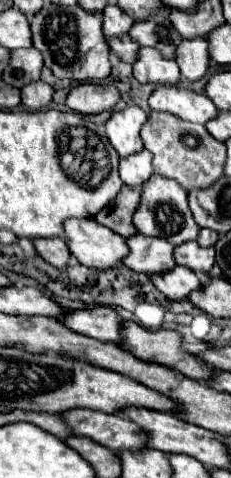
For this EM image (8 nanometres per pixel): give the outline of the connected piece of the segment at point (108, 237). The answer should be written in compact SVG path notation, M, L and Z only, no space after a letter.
M70 217L64 221L64 233L72 257L86 267L110 269L128 255L126 239L98 225L94 219Z

